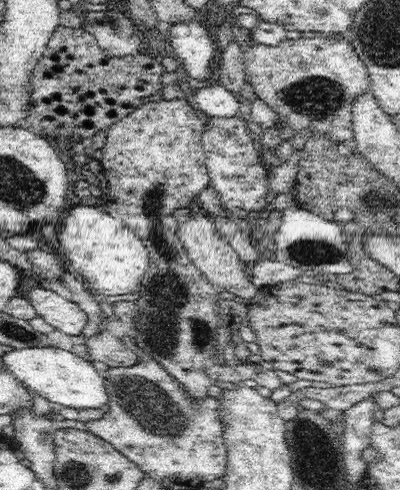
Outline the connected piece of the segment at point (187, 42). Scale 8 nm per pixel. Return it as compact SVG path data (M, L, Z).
M202 18L177 22L169 30L170 52L185 68L188 76L207 80L214 65L212 62L218 62L219 54Z

